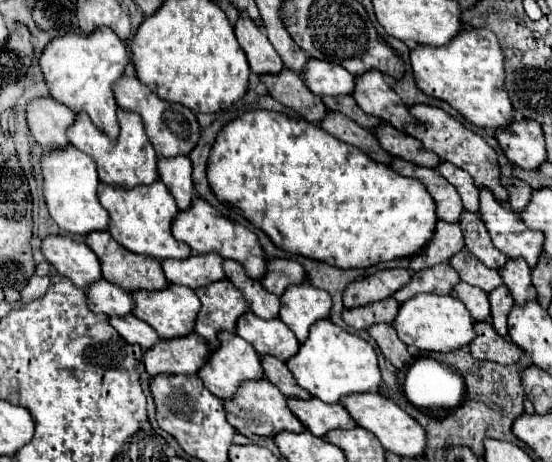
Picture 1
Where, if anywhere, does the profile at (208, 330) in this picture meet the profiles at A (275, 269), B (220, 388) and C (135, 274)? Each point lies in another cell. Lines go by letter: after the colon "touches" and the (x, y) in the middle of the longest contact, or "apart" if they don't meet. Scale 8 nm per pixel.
A: apart
B: touches (218, 338)
C: apart

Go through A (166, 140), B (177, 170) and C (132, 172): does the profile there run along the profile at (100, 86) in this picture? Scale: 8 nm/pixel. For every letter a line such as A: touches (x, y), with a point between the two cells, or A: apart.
A: touches (113, 91)
B: apart
C: touches (99, 128)

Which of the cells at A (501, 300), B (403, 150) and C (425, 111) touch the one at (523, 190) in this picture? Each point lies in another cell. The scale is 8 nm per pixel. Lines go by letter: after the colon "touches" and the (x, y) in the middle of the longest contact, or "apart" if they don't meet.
A: apart
B: apart
C: touches (504, 187)

